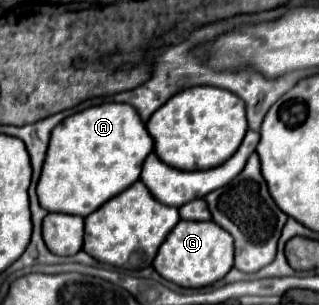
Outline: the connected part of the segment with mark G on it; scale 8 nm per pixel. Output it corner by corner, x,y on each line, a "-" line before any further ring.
180,221
174,231
160,245
158,255
154,259
154,269
168,281
180,287
208,287
222,279
234,265
234,245
232,235
224,231
214,221

